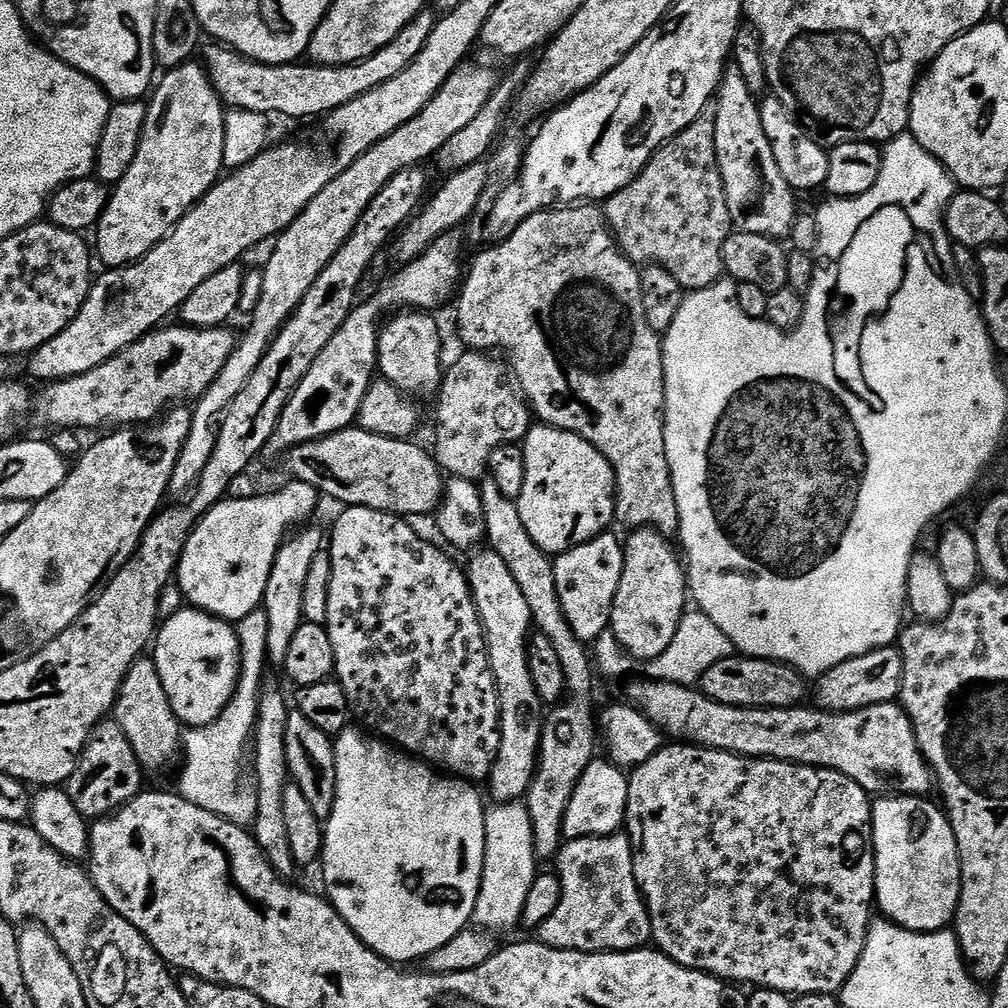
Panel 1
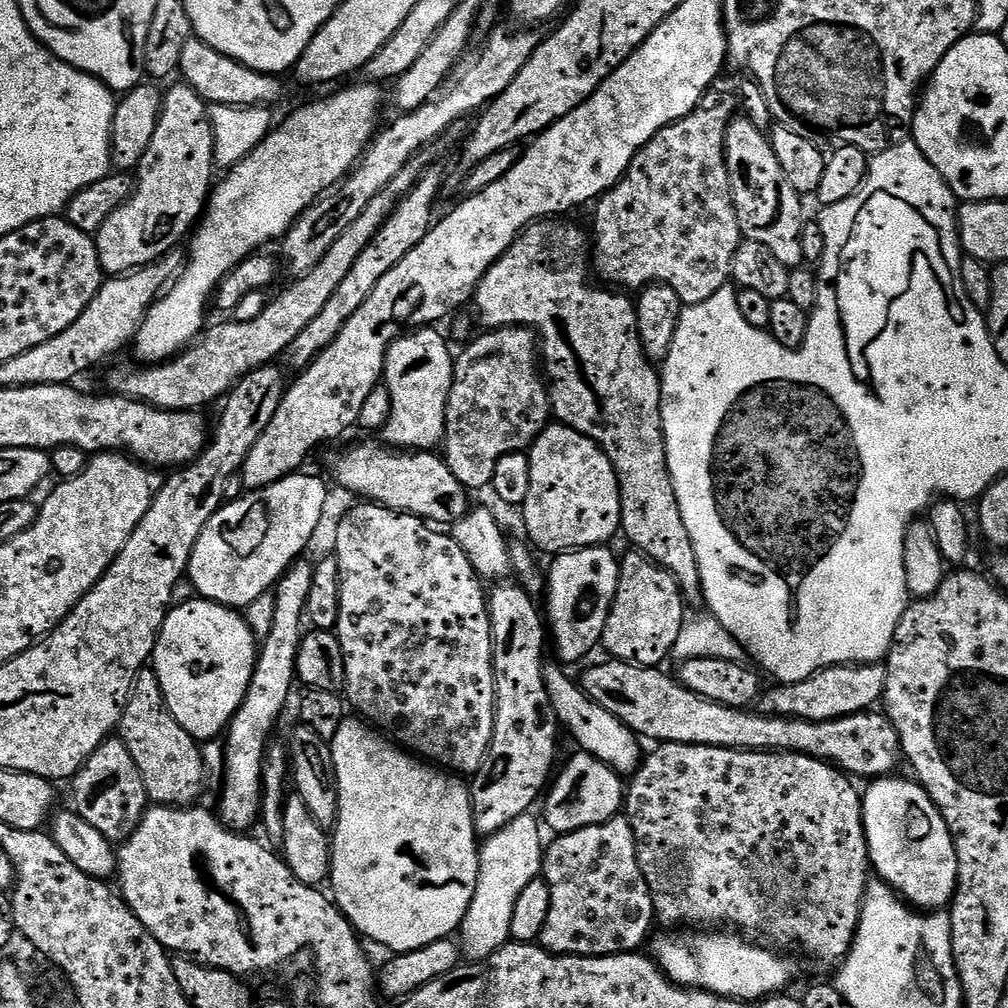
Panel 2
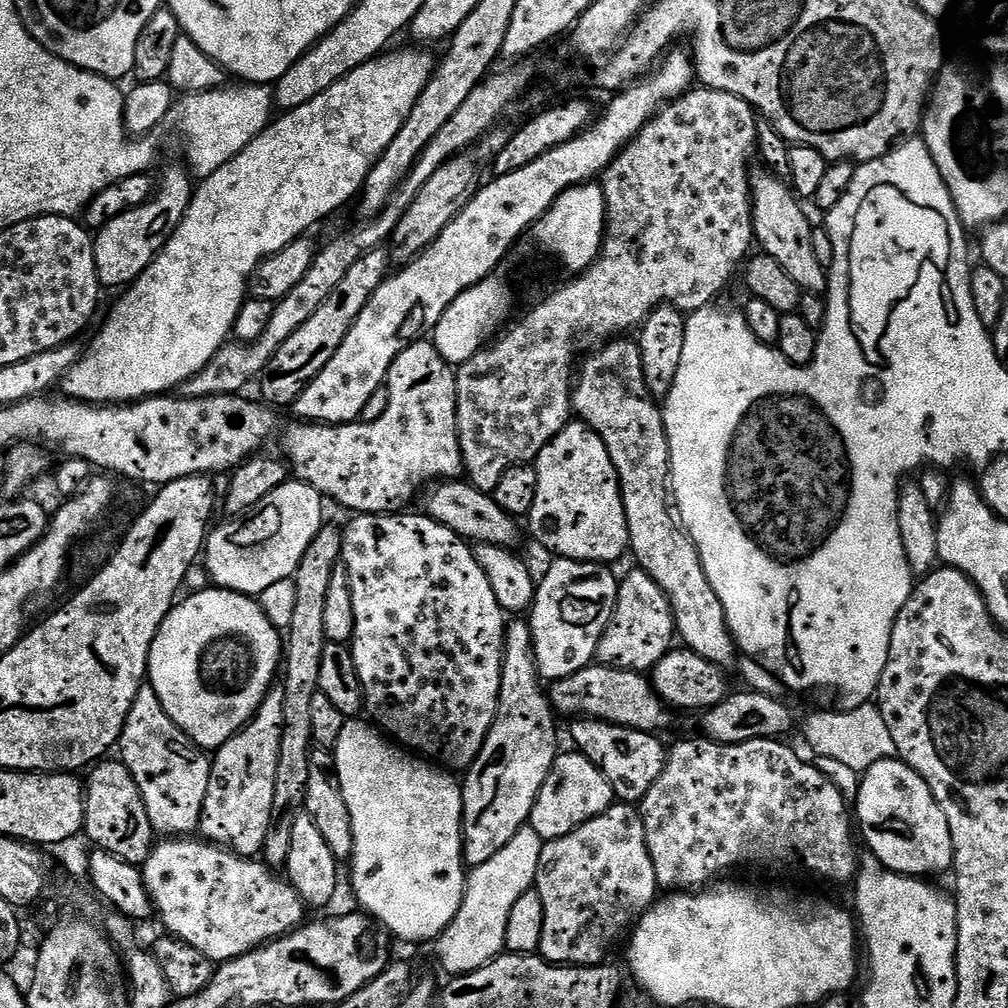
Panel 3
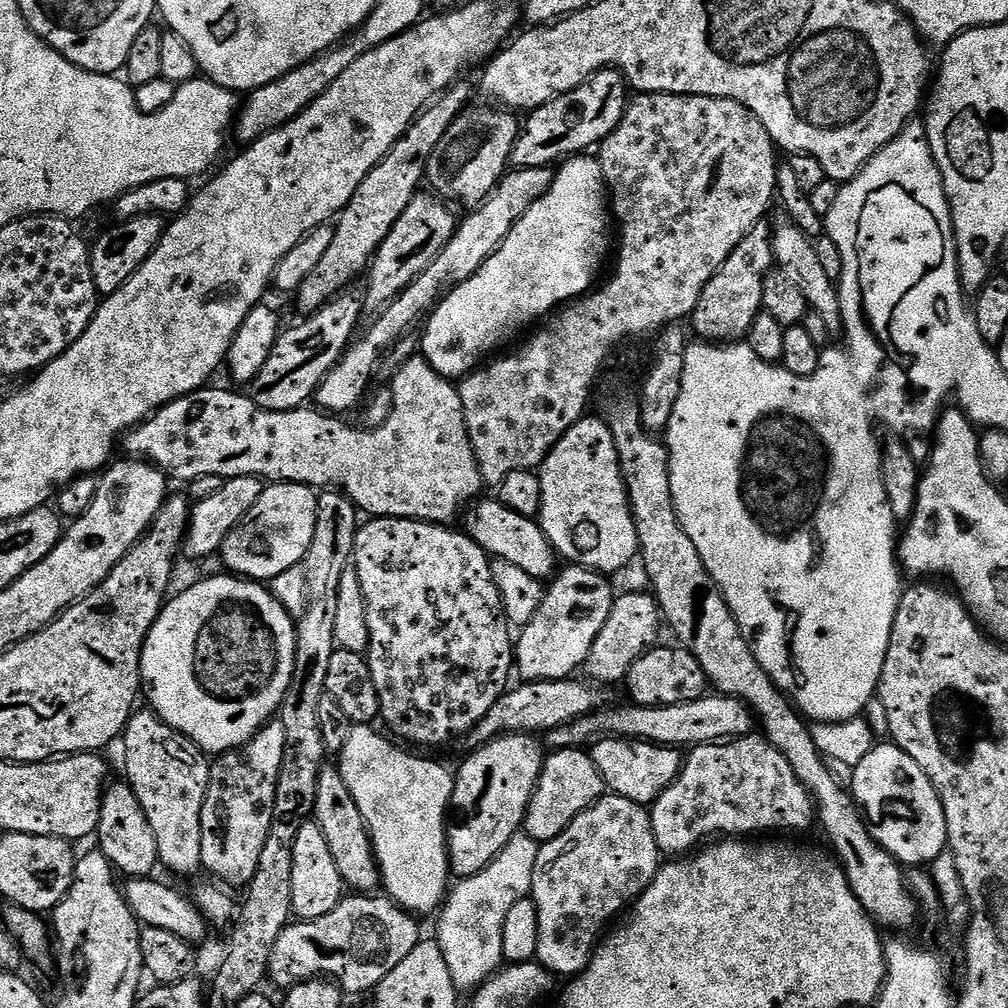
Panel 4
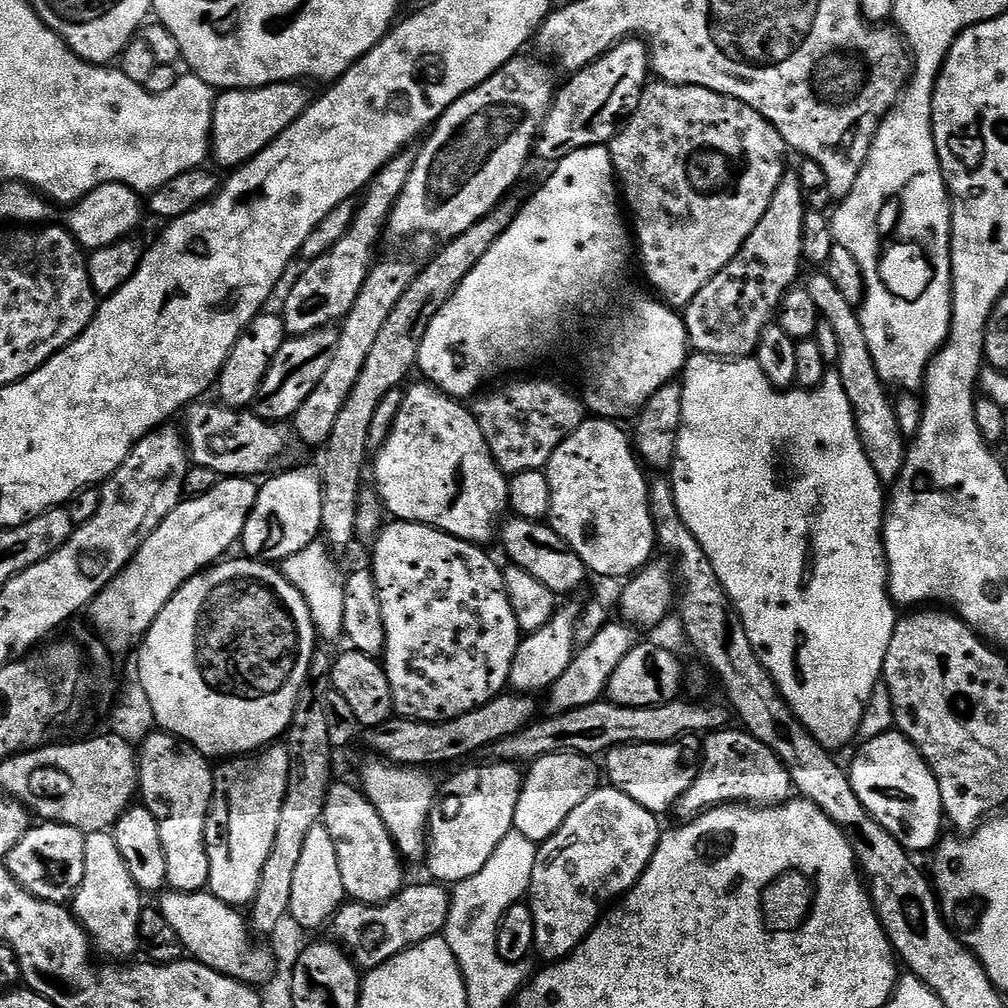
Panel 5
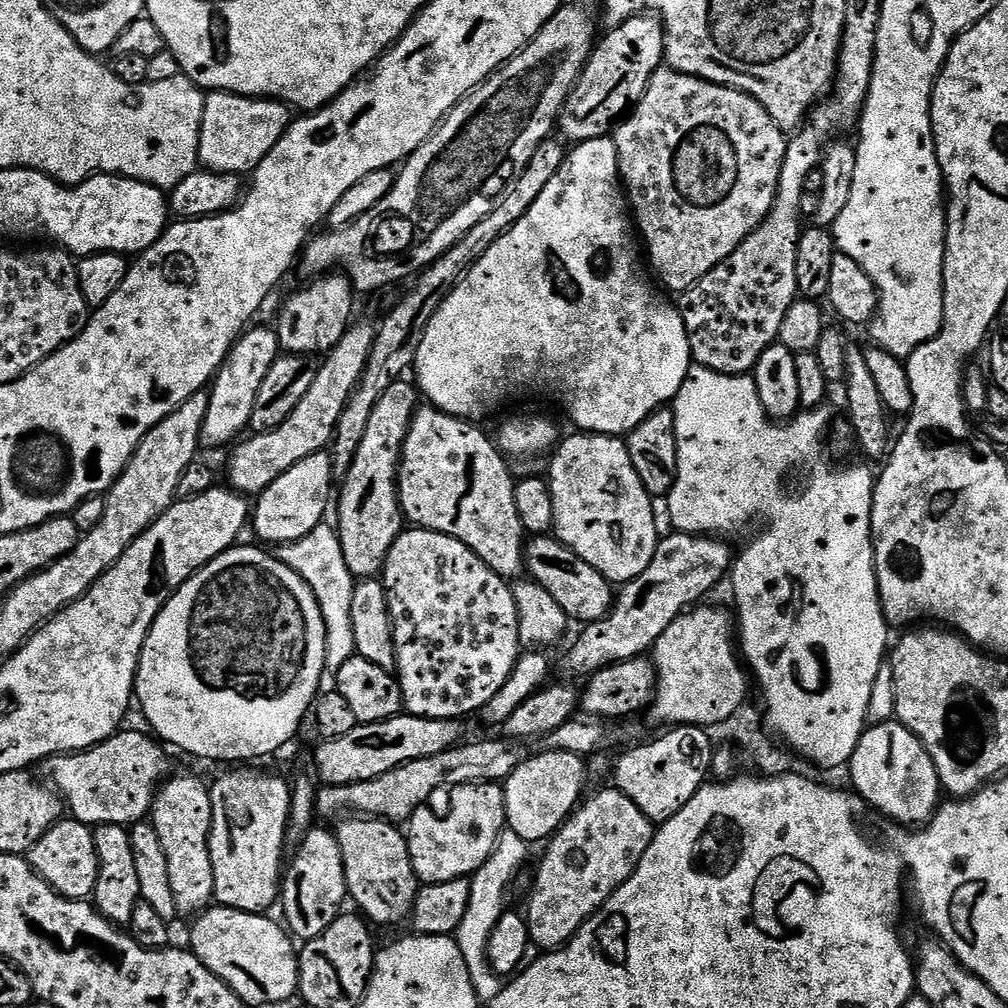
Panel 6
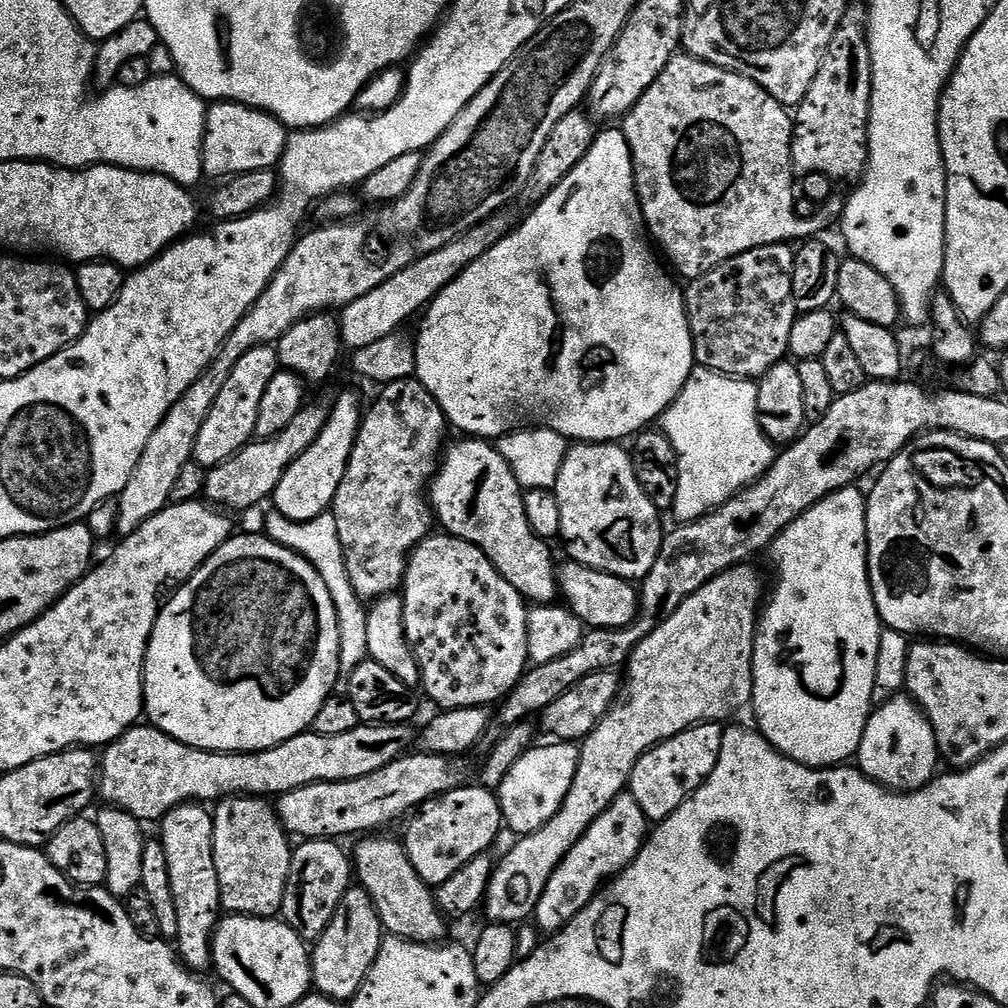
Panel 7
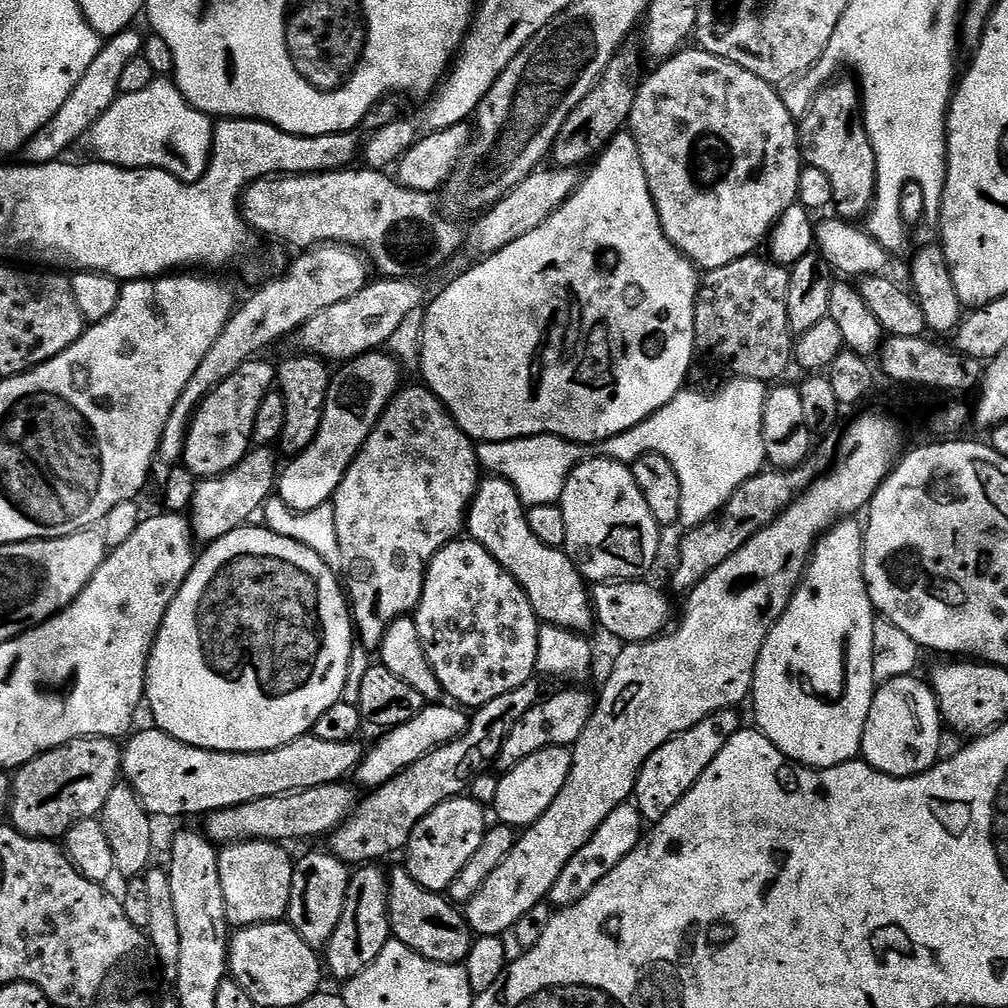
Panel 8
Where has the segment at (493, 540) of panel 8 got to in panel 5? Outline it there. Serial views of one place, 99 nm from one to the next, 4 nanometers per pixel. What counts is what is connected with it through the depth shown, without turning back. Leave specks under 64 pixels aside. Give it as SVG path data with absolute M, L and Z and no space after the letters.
M409 383L403 389L400 409L388 437L375 449L376 461L370 464L370 476L372 472L376 483L374 491L389 517L409 520L412 524L428 524L459 540L487 545L487 540L497 535L498 525L509 511L509 477L494 462L471 411L465 405L463 408L459 399L446 395L432 384L419 383Z

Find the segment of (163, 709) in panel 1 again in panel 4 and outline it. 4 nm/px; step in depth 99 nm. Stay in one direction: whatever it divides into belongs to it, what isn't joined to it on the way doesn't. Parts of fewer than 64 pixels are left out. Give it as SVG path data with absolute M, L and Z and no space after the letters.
M137 711L128 721L122 733L124 740L124 772L126 783L134 790L146 818L150 822L150 830L154 830L154 842L158 842L160 864L172 872L181 872L188 876L191 872L200 872L202 868L202 806L208 789L210 778L209 757L193 740L183 736L161 720L155 712Z

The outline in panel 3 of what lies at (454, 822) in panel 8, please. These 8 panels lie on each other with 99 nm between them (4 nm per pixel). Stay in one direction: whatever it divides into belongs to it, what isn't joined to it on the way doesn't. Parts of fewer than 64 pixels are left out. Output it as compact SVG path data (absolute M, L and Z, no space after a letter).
M516 618L507 625L504 634L504 661L502 662L502 682L500 683L500 705L496 711L496 721L488 731L486 742L476 761L466 770L463 777L464 789L464 863L475 866L490 862L520 828L532 819L534 802L554 766L556 749L557 713L548 701L548 693L542 687L542 677L536 671L536 655L532 649L532 625L527 619Z

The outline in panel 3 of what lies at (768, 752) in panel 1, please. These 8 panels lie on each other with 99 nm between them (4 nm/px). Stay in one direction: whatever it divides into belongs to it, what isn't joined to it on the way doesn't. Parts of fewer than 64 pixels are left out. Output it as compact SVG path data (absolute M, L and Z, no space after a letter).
M593 662L566 678L551 681L546 691L548 701L561 717L605 720L608 724L653 734L663 733L663 728L672 724L673 713L652 689L651 679L628 668L611 668L608 664Z

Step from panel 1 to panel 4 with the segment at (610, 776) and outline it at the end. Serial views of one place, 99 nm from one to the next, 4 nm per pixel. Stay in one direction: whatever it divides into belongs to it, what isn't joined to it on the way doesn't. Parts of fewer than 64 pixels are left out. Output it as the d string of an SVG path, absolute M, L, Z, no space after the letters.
M578 748L553 751L545 759L532 801L528 803L523 831L533 836L537 842L553 840L555 836L562 834L562 830L566 830L566 826L570 826L570 822L574 822L574 818L578 818L578 814L582 814L582 810L589 808L605 792L605 782L587 751Z

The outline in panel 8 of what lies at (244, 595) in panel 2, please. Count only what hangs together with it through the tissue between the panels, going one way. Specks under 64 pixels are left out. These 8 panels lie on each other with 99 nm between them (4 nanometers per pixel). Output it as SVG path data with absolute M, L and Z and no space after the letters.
M384 350L367 352L357 360L345 363L344 368L339 373L335 373L332 385L328 391L328 401L324 411L323 424L320 427L316 441L308 448L306 454L301 455L288 469L281 471L278 476L278 496L279 499L292 509L293 512L309 512L315 508L329 503L335 497L338 486L342 482L344 475L348 473L348 468L356 461L356 455L360 453L360 448L368 440L368 435L376 428L380 416L388 408L388 403L392 397L400 391L402 381L400 381L400 368L395 356Z

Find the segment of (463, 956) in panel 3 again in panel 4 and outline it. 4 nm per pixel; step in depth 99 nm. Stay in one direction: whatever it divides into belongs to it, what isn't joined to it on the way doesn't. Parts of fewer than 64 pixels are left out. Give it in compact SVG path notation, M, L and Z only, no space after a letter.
M521 830L478 874L463 877L460 884L447 893L446 899L439 909L440 925L436 928L434 939L439 944L446 958L446 966L450 970L450 978L456 983L457 989L475 990L486 983L494 973L500 971L505 963L502 954L502 922L506 922L506 914L514 906L514 902L525 899L532 891L534 878L534 862L540 853L540 844L533 836Z

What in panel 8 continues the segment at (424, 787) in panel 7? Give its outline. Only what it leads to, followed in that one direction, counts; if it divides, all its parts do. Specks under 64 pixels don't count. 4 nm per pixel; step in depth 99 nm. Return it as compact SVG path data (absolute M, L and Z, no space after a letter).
M347 783L327 784L326 786L314 786L301 792L289 792L286 796L271 796L270 798L258 798L249 804L243 804L237 808L227 808L221 812L213 812L207 817L206 835L213 844L227 846L241 840L271 840L273 842L288 842L284 840L308 840L311 836L327 837L333 830L350 815L358 803Z

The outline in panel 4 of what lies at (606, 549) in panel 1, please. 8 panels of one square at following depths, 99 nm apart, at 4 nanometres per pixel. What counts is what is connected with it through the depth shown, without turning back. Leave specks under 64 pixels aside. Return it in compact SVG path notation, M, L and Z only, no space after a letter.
M568 566L563 572L564 569L547 585L538 614L519 629L514 664L525 681L569 679L575 673L572 671L583 665L590 646L594 646L594 638L598 638L598 630L610 618L614 591L608 585L607 575L579 566Z

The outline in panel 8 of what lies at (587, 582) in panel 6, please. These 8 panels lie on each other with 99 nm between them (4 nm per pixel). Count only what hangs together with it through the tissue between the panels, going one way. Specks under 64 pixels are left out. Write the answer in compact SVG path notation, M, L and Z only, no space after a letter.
M637 578L600 582L591 589L595 621L599 627L601 624L610 635L617 636L624 644L641 644L644 640L655 640L673 623L672 604L668 601L667 594L646 581L647 579Z

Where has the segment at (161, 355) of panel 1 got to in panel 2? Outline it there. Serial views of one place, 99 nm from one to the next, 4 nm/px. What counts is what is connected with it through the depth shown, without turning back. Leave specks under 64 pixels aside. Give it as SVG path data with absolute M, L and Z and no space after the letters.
M429 146L419 152L390 182L386 190L378 190L374 198L354 218L343 234L322 254L322 262L314 266L309 272L303 273L296 281L281 294L277 300L273 299L250 322L238 322L235 318L229 319L229 324L216 324L207 329L191 346L184 349L178 356L172 357L159 364L139 366L140 368L116 368L108 376L109 393L125 396L131 400L141 400L143 404L153 404L156 408L170 408L181 412L195 412L207 409L207 404L223 401L228 393L236 387L236 384L247 374L259 368L271 365L283 357L284 351L322 314L326 302L334 290L338 290L339 284L346 279L346 274L354 270L354 262L358 262L358 254L370 246L374 234L382 230L382 226L394 214L396 207L404 196L414 190L420 180L420 176L427 171L428 167L437 163L437 149Z

